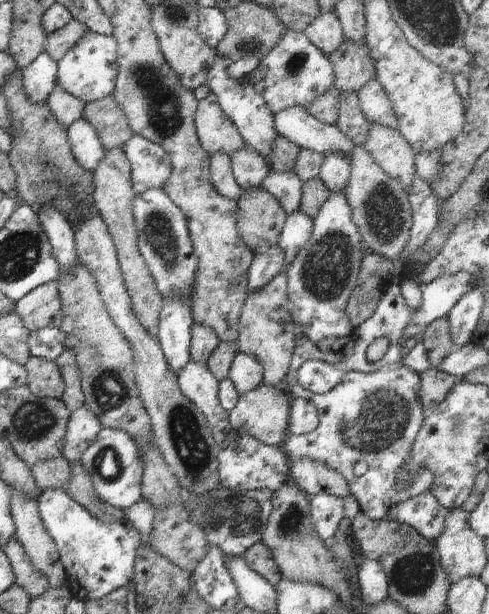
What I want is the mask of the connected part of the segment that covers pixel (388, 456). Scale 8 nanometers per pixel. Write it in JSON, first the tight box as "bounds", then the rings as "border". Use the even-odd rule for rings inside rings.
{"bounds":[280,339,434,521],"border":[[[307,339],[295,345],[285,377],[287,393],[291,397],[311,401],[319,417],[319,427],[312,433],[288,434],[280,444],[280,449],[289,461],[311,457],[339,471],[363,515],[371,521],[385,519],[391,505],[427,491],[432,488],[434,481],[433,473],[427,467],[419,467],[417,473],[411,473],[409,485],[401,489],[397,486],[397,479],[411,457],[411,447],[425,420],[426,412],[419,399],[420,374],[402,364],[369,374],[351,371],[337,385],[329,385],[323,394],[313,394],[297,383],[297,369],[309,358],[329,365],[341,359],[341,355],[341,352],[325,353]],[[359,461],[365,461],[367,465],[367,471],[361,477],[355,475]]]}

